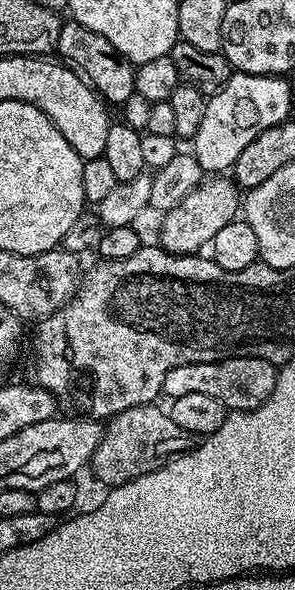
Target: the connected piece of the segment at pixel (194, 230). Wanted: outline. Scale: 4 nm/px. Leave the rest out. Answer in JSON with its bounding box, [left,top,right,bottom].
[159,177,242,255]

